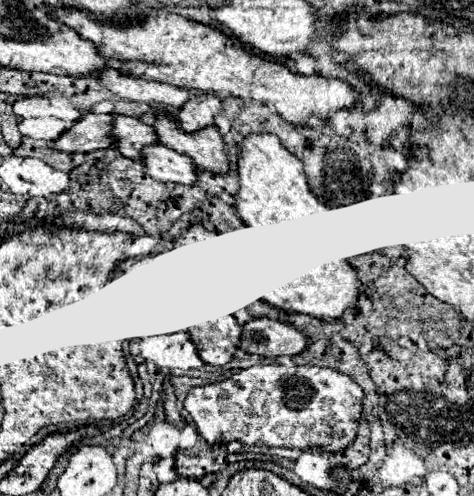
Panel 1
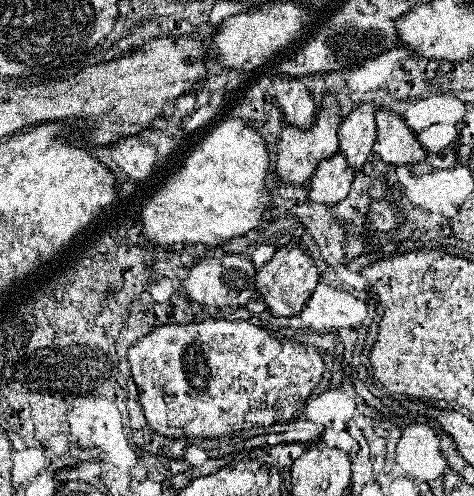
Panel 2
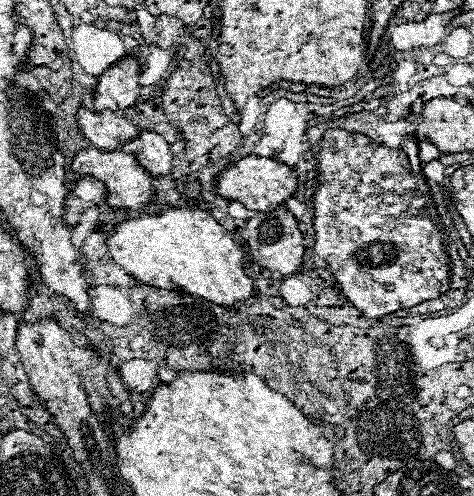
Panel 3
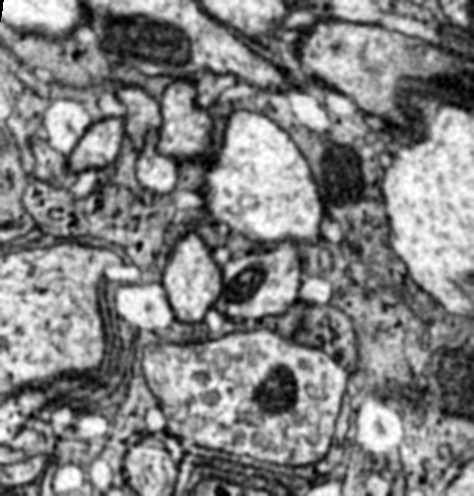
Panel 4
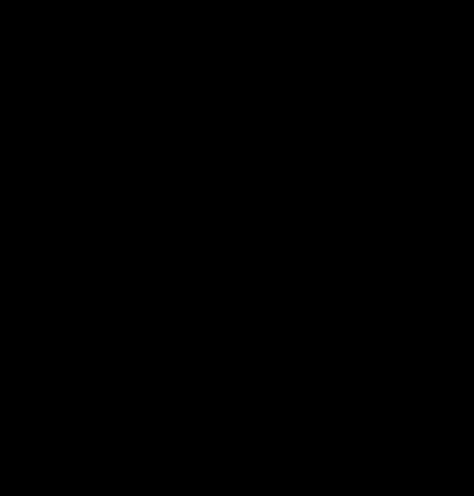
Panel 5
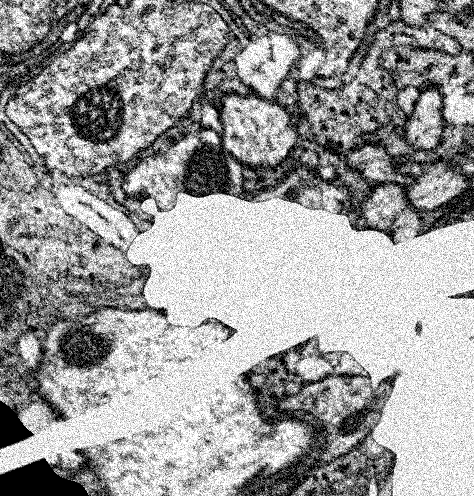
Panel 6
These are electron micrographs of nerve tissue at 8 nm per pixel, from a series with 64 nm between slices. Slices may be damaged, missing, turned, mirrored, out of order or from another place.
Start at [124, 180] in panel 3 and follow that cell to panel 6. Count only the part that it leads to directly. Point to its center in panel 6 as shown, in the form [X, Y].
[385, 207]

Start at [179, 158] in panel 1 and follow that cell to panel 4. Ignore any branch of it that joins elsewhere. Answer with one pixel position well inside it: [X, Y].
[160, 173]

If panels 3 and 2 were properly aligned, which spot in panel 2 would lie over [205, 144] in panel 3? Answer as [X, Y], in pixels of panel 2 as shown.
[340, 235]

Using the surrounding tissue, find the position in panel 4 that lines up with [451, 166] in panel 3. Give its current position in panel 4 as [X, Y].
[192, 474]

